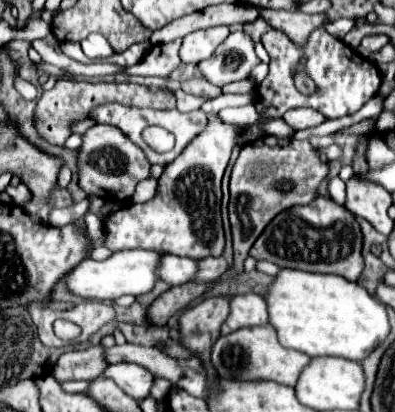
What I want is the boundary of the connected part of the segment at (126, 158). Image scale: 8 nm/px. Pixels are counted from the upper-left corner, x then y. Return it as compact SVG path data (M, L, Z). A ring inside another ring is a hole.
M94 125L82 135L78 149L78 185L88 195L98 195L104 201L128 201L136 183L150 177L150 163L140 147L136 147L118 127Z

